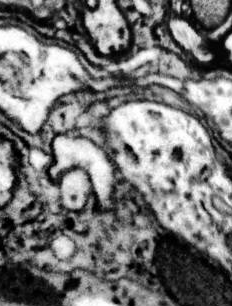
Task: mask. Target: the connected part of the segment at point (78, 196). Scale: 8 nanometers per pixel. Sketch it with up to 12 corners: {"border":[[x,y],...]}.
{"border":[[82,168],[60,180],[60,202],[66,210],[82,210],[92,194]]}

